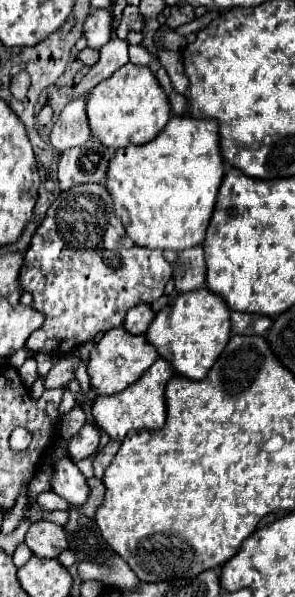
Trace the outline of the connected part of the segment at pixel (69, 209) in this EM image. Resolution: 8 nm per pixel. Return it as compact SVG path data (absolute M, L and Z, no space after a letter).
M81 184L73 186L67 192L61 192L59 198L49 206L43 222L37 226L31 244L25 252L25 260L19 272L19 284L23 290L33 294L33 308L45 316L45 322L35 330L27 348L31 352L43 352L51 356L67 356L79 344L93 340L99 332L119 328L129 308L145 302L155 302L165 284L171 278L171 264L165 262L161 250L149 250L133 246L121 220L113 212L109 192L103 184Z

